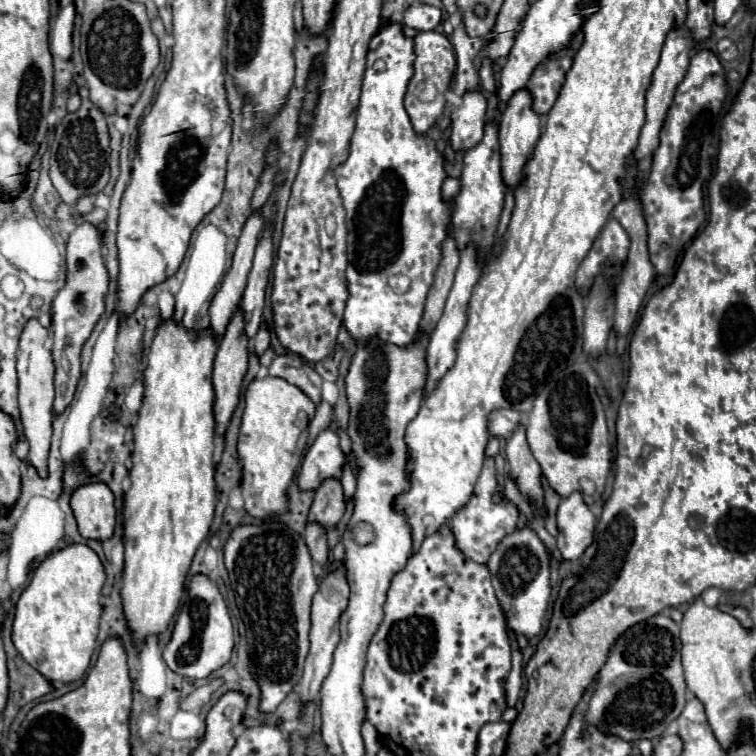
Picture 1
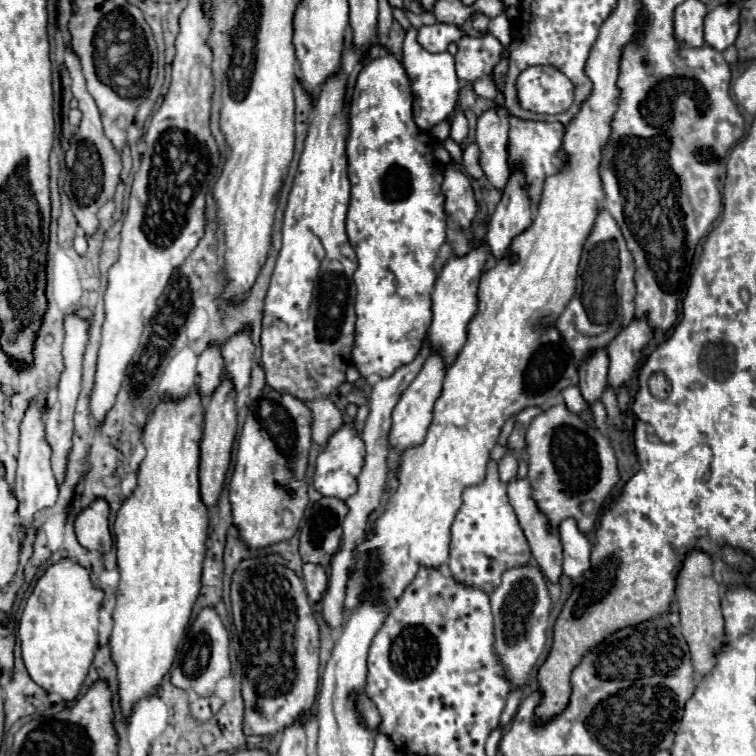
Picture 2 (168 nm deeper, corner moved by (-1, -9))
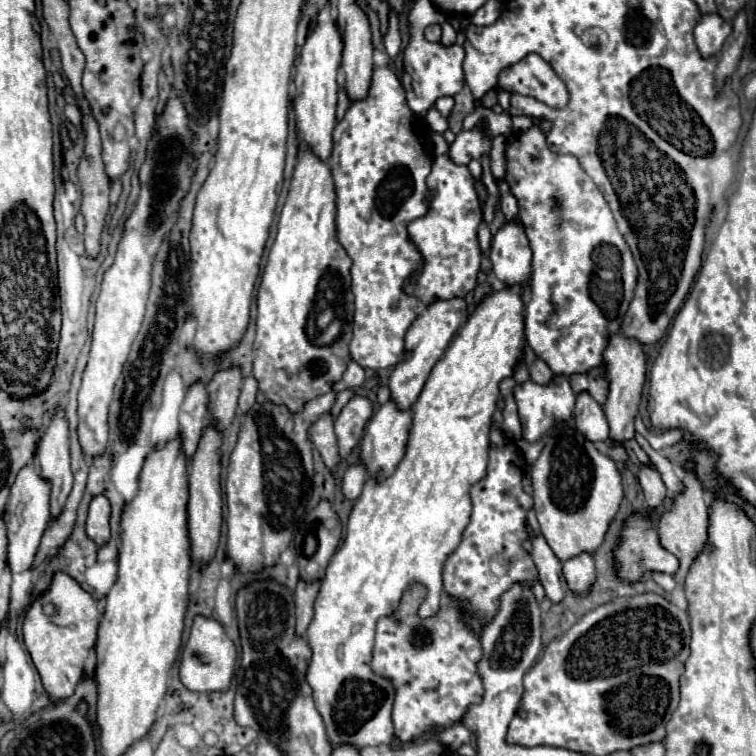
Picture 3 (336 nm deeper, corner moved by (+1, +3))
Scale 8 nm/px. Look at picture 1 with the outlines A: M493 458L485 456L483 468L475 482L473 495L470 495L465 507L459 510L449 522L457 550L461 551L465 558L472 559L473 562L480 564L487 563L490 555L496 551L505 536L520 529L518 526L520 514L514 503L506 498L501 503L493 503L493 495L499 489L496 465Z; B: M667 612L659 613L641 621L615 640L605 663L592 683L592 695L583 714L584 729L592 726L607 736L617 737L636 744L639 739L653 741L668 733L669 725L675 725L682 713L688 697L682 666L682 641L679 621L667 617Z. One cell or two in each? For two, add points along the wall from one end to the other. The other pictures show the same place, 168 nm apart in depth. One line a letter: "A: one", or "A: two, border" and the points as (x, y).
A: one
B: one

